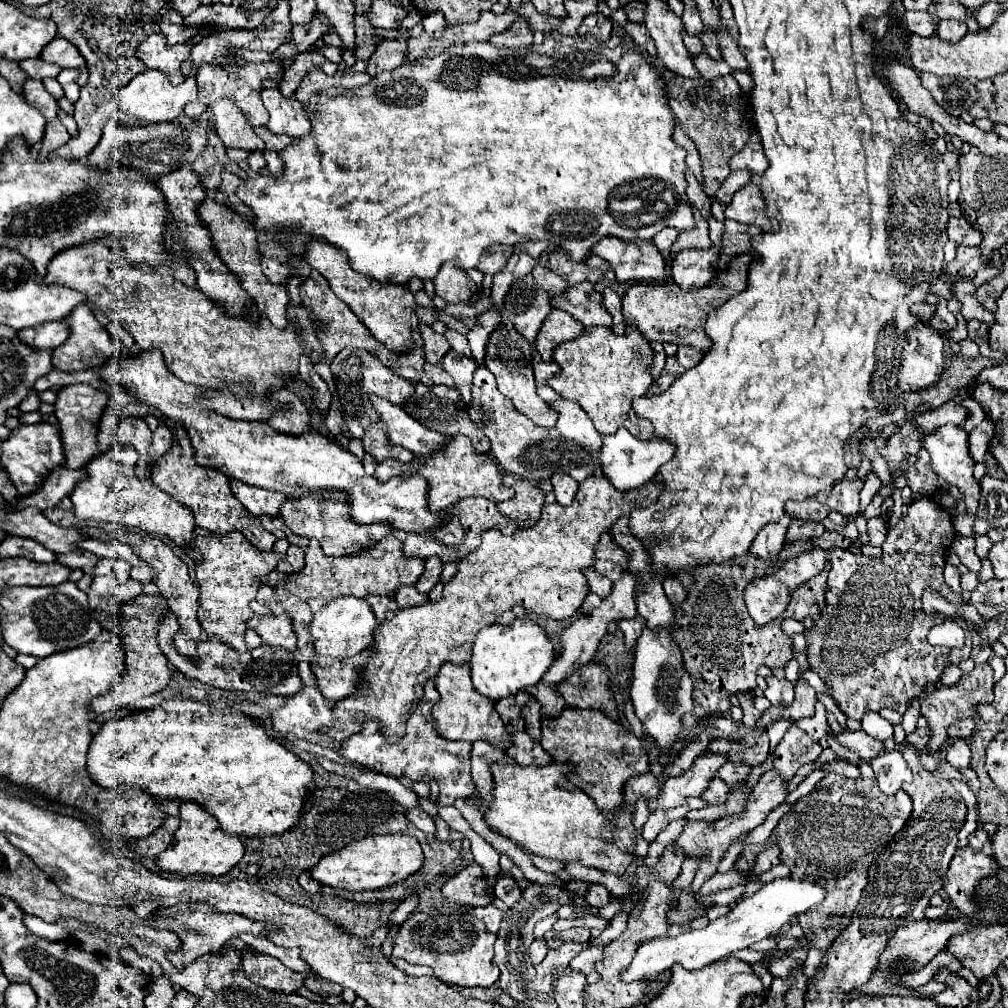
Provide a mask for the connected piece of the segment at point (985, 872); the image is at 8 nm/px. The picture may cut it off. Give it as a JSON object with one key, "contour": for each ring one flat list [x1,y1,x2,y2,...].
{"contour":[[965,847,955,853,943,889,951,895,951,901,957,905,957,909,963,913,973,913,973,909,977,909,973,903,977,881,983,877,993,877,997,869,999,865,991,855]]}

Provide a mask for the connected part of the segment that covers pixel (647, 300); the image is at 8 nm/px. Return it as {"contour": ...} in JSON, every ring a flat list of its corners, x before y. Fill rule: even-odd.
{"contour":[[673,281,659,285,639,283,623,295,623,317,625,323,637,327,647,341,689,345,699,351,705,351,709,349,709,339,705,337,705,317,713,307,717,307,717,303,721,303,719,295,713,295,709,287,689,293]]}

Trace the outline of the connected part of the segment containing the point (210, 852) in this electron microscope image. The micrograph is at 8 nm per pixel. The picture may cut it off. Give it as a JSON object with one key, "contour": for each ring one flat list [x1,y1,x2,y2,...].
{"contour":[[185,801,181,805,181,813,179,813,181,825,175,831,173,843,169,849,165,849,159,857,157,857,157,865,165,871,177,871,177,873,193,873,193,875,225,875,229,873,245,855,245,841,241,837,233,837,223,833,223,829,217,825,217,819,203,809,201,805,193,803,193,801]]}

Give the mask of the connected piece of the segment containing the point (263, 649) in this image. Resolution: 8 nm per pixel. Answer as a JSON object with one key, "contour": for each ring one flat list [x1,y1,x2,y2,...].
{"contour":[[169,611,159,627,159,647,165,653,165,657,169,659,169,663,185,673,187,677,199,679,205,685,211,687,219,687,219,689,227,689,227,691,263,691,269,695,285,695,291,697,293,693,299,693,305,685,297,673,299,661,295,659,295,655,287,649,273,649,271,645,261,645,257,649,249,649,245,653,235,651,233,647,221,643,221,641,199,641,197,643,197,657,181,657,175,649,173,649,173,637,179,629,179,623,175,619,175,615]]}

